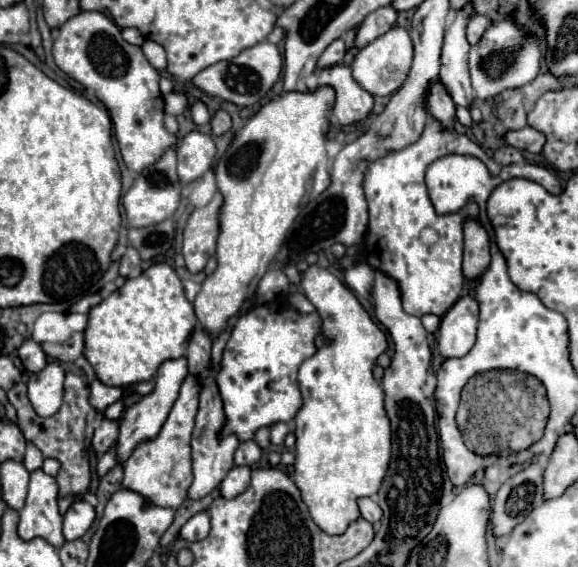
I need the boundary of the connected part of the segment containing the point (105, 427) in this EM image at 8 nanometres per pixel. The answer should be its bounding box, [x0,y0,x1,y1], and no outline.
[93,417,119,455]

